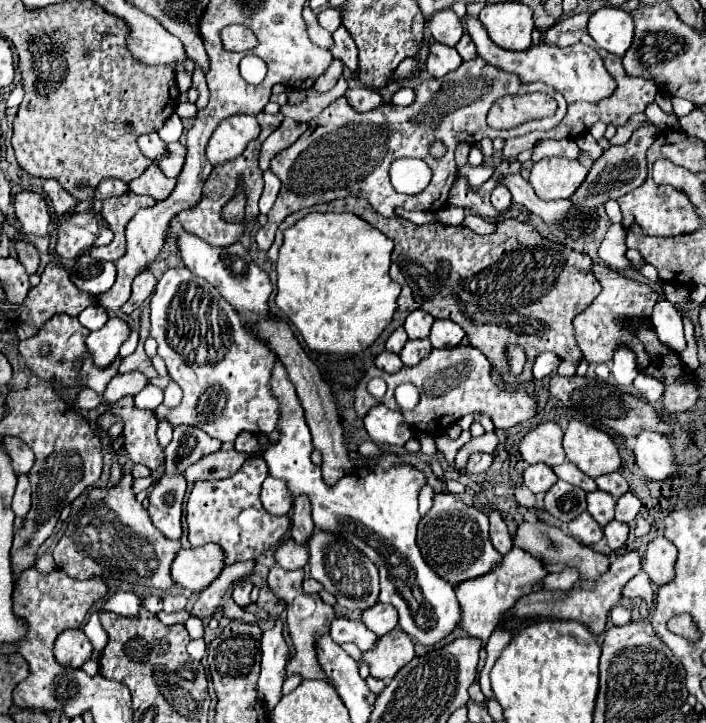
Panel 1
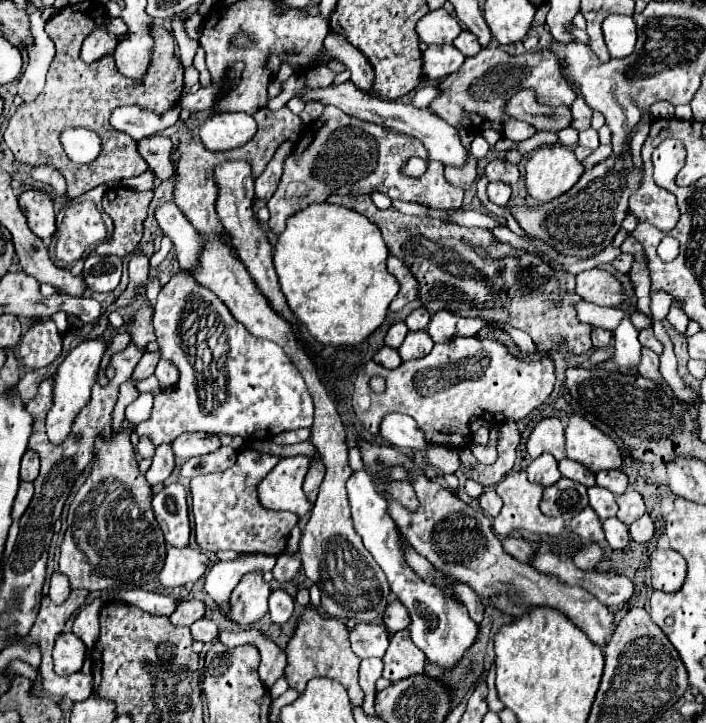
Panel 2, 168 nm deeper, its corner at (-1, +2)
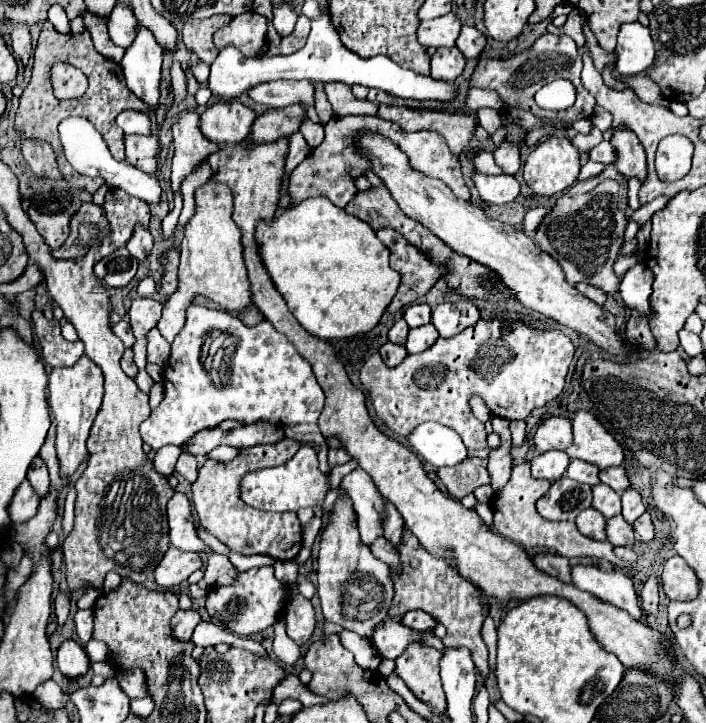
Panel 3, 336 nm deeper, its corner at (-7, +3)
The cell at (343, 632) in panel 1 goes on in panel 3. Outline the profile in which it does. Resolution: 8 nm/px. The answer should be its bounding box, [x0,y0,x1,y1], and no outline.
[372,619,422,659]

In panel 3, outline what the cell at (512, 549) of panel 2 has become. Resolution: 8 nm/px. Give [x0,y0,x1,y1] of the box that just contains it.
[534,553,572,583]

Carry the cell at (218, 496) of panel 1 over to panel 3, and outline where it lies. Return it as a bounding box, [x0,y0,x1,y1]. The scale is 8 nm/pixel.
[192,437,302,561]

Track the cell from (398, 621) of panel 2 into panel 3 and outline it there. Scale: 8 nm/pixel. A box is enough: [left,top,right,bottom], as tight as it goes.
[402,611,436,631]

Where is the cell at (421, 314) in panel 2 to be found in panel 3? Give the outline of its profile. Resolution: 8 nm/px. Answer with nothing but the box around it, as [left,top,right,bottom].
[404,303,430,329]

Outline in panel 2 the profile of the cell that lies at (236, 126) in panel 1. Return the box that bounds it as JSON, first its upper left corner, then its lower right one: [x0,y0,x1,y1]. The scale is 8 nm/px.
[200,112,256,152]

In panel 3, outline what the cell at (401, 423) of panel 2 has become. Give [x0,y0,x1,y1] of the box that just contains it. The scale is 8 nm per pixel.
[408,423,468,467]

